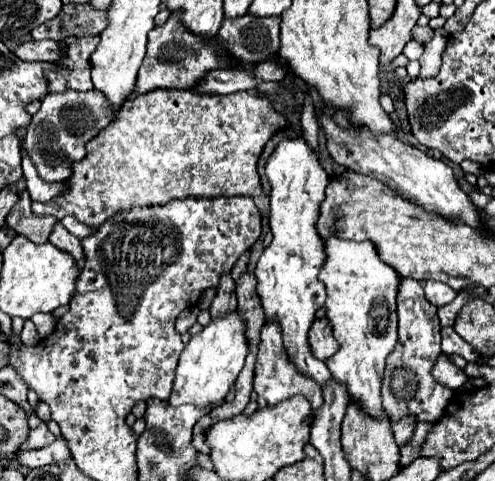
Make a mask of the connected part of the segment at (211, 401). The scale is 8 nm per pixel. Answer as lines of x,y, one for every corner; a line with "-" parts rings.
237,312
211,320
199,334
191,336
191,342
185,346
175,370
173,392
169,396
171,406
195,404
197,408
207,410
207,406
219,406
225,402
231,386
235,384
247,356
247,338
245,322

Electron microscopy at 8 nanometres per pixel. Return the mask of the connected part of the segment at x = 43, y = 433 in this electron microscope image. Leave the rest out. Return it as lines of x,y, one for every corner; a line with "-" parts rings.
41,422
35,430
31,430
29,432
29,438
27,438
27,442
21,446
21,450
39,450
39,448
45,448
47,444
51,444
55,440
55,436
49,432
49,428
47,428
47,424
45,422

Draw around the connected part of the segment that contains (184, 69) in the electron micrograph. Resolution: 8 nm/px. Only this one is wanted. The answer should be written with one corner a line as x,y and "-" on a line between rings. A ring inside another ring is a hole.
171,14
163,26
153,28
149,32
147,56
143,60
131,96
147,94
157,88
191,88
191,84
197,84
205,72
217,68
219,68
219,60
215,56
215,48
211,46
211,42
203,42
201,38
189,34
181,26
179,16

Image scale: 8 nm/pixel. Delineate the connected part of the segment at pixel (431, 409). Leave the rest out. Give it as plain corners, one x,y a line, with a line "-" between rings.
401,278
399,296
397,296
397,314
399,314
399,342
387,358
385,378
383,378
383,408
389,414
389,420
399,420
407,414
419,416
419,420
437,422
443,416
447,404
451,402
453,390
441,386
433,380
431,368
435,366
441,354
441,324
437,316
437,306
433,306
425,294
419,280

